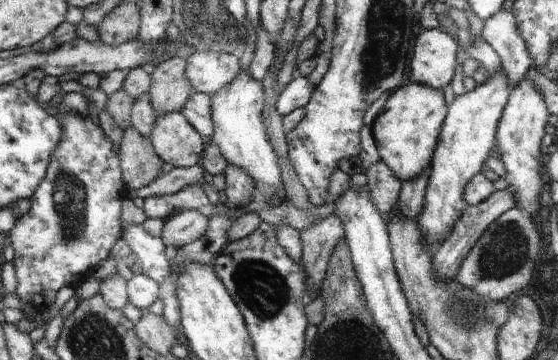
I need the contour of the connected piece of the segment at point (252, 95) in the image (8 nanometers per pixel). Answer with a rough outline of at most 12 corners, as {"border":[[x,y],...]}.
{"border":[[250,69],[211,97],[211,141],[257,204],[289,205]]}

